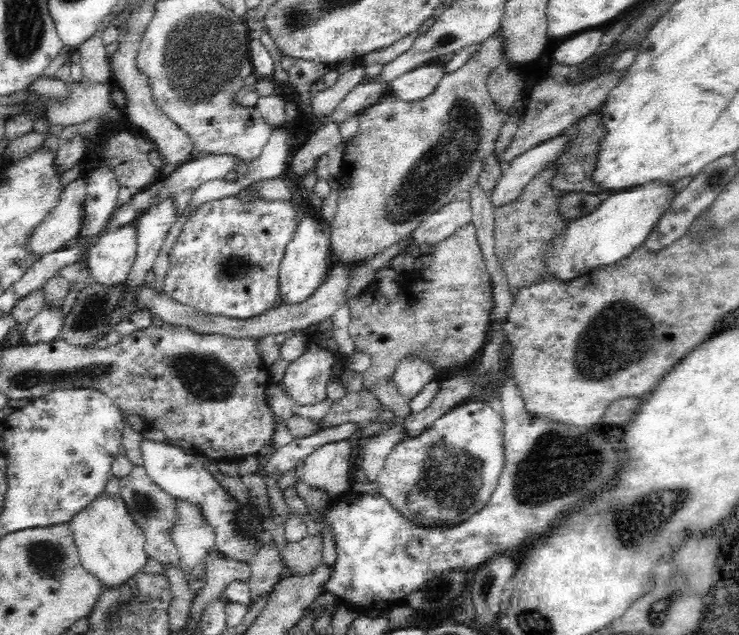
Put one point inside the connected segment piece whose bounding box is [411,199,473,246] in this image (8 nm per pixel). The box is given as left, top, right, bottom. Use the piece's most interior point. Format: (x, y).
(435, 227)

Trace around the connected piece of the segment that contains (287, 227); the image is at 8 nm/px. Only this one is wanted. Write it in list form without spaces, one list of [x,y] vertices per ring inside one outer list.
[[[226,196],[220,198],[220,200],[212,200],[212,202],[206,202],[198,208],[192,210],[190,218],[184,222],[181,234],[176,240],[176,246],[171,249],[169,254],[169,267],[164,278],[163,294],[179,302],[183,305],[188,305],[198,309],[204,314],[213,314],[216,316],[227,316],[228,318],[254,318],[271,308],[277,306],[278,302],[278,289],[279,289],[279,268],[281,265],[282,257],[285,253],[286,246],[293,240],[294,234],[296,234],[297,226],[300,225],[301,218],[304,214],[298,216],[298,210],[292,203],[291,198],[288,200],[262,200],[261,198],[237,198],[237,196]]]

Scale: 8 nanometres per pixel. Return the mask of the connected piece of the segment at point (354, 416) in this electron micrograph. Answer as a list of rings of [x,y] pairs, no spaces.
[[[366,388],[358,392],[346,392],[346,396],[342,396],[340,400],[332,401],[328,414],[320,420],[320,427],[333,427],[345,422],[375,422],[382,407],[383,404]]]

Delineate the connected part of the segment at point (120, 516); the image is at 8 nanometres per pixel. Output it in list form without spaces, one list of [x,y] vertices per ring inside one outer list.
[[[103,491],[89,506],[67,522],[76,543],[83,569],[92,574],[104,589],[120,589],[134,574],[141,573],[148,559],[145,537],[134,524],[126,504],[119,496]]]

